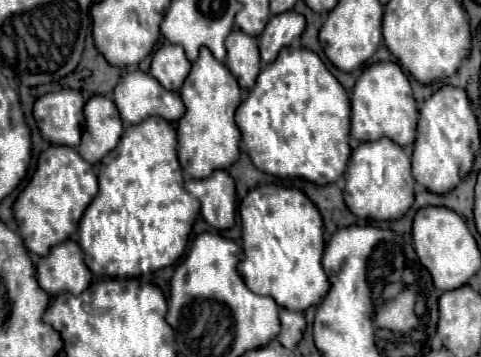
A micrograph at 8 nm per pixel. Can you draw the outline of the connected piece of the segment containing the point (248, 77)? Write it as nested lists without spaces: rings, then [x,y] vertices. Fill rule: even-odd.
[[[233,29],[225,39],[225,47],[227,47],[225,65],[231,69],[231,73],[235,73],[235,79],[239,81],[241,89],[251,89],[261,67],[257,39],[243,33],[241,29]]]

